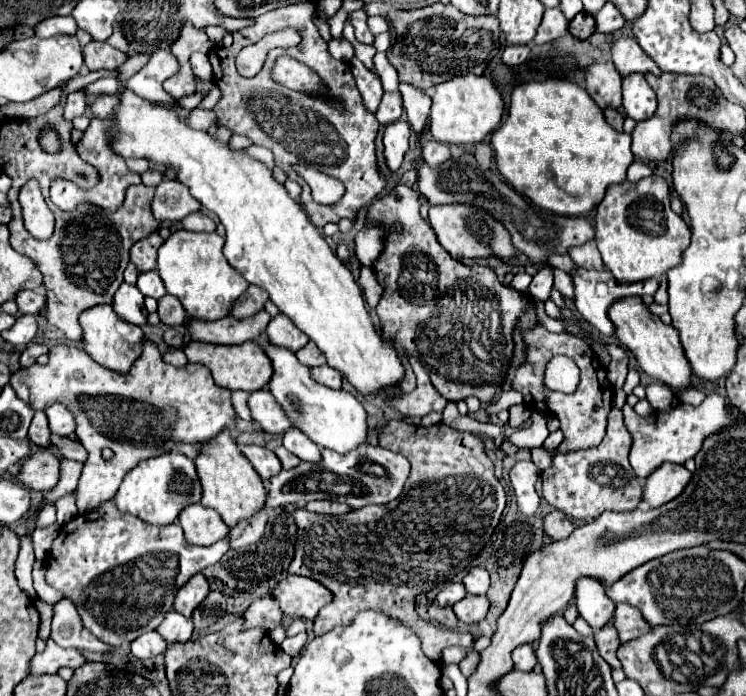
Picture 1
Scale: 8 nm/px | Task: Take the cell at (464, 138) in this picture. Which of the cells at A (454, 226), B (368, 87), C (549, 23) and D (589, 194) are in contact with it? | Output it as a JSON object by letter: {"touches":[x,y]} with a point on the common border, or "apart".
{"A":"apart","B":"apart","C":"apart","D":{"touches":[494,131]}}

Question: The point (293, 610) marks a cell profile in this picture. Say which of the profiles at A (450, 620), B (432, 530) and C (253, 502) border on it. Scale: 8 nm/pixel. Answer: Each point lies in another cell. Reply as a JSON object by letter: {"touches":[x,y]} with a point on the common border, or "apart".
{"A":"apart","B":{"touches":[320,584]},"C":"apart"}

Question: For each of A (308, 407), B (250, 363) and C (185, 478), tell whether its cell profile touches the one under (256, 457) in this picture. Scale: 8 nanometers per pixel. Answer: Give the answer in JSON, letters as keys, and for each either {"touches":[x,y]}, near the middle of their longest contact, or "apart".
{"A":"apart","B":"apart","C":"apart"}

